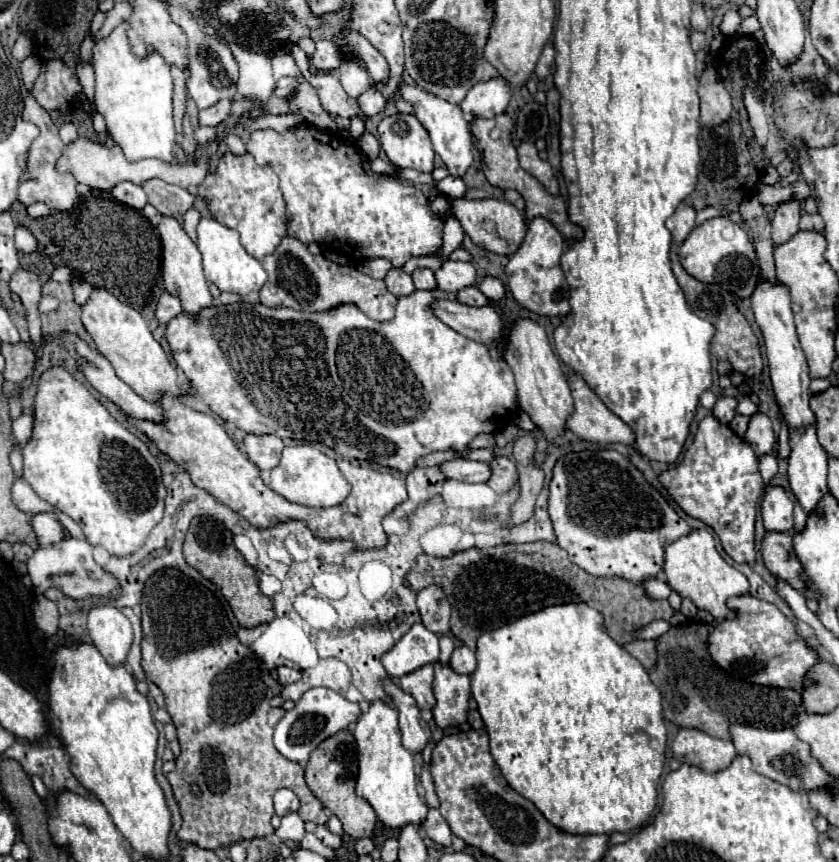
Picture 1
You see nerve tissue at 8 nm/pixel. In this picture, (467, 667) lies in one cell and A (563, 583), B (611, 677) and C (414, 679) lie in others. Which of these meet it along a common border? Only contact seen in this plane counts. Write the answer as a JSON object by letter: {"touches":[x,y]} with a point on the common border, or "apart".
{"A":{"touches":[466,645]},"B":{"touches":[476,664]},"C":"apart"}

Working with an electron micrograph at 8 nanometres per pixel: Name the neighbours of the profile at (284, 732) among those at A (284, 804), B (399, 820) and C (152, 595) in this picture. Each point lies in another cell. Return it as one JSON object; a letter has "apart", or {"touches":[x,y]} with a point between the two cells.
{"A":"apart","B":{"touches":[358,720]},"C":{"touches":[279,751]}}

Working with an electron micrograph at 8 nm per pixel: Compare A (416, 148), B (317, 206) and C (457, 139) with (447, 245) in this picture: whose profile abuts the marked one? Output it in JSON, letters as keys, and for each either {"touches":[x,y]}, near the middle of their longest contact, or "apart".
{"A":"apart","B":{"touches":[441,237]},"C":"apart"}

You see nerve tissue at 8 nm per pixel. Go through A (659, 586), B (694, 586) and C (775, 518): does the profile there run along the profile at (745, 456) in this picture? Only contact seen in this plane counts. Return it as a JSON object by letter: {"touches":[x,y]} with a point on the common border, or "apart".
{"A":"apart","B":{"touches":[712,531]},"C":{"touches":[762,498]}}

